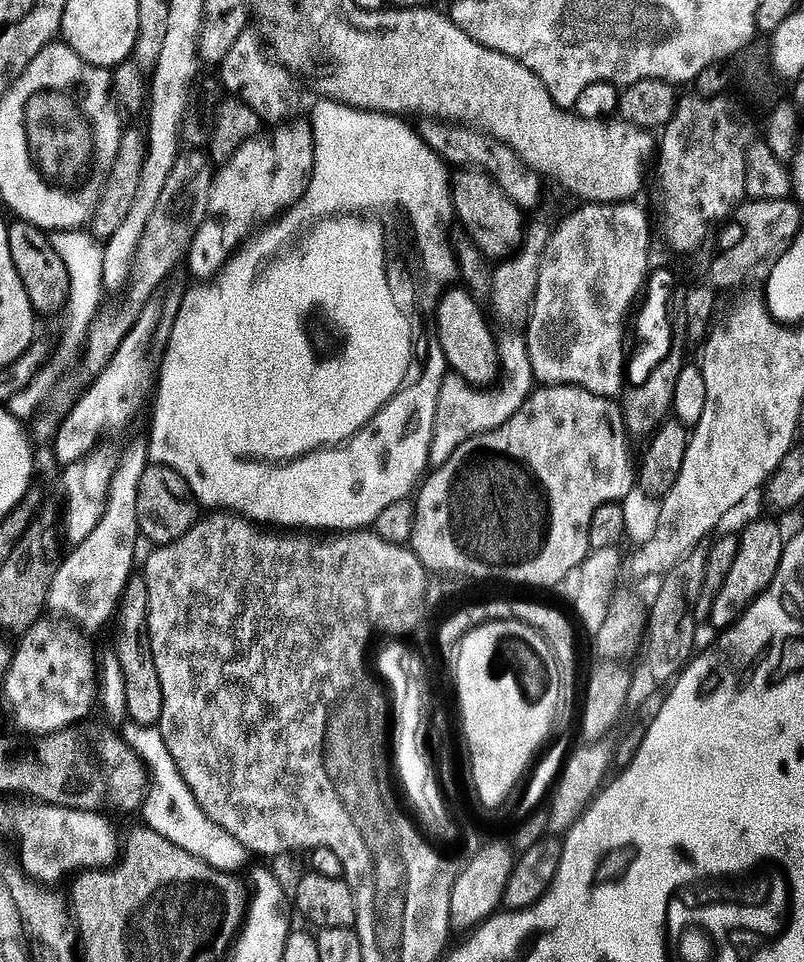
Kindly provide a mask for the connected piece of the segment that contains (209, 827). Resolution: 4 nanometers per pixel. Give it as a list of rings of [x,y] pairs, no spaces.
[[[132,731],[134,732],[125,733],[124,739],[129,747],[141,757],[152,779],[143,804],[143,823],[156,834],[160,834],[162,838],[170,840],[190,855],[202,859],[210,867],[222,872],[239,873],[245,866],[246,860],[249,860],[250,854],[234,836],[215,825],[202,810],[192,790],[182,778],[160,731]]]

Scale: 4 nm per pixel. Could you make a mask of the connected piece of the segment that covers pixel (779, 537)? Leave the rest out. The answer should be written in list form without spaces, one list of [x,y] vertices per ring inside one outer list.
[[[758,520],[748,525],[739,535],[739,539],[736,561],[722,590],[716,596],[708,623],[710,628],[714,627],[718,632],[729,630],[740,619],[741,613],[773,584],[786,543],[786,536],[783,536],[781,528],[770,520]]]

